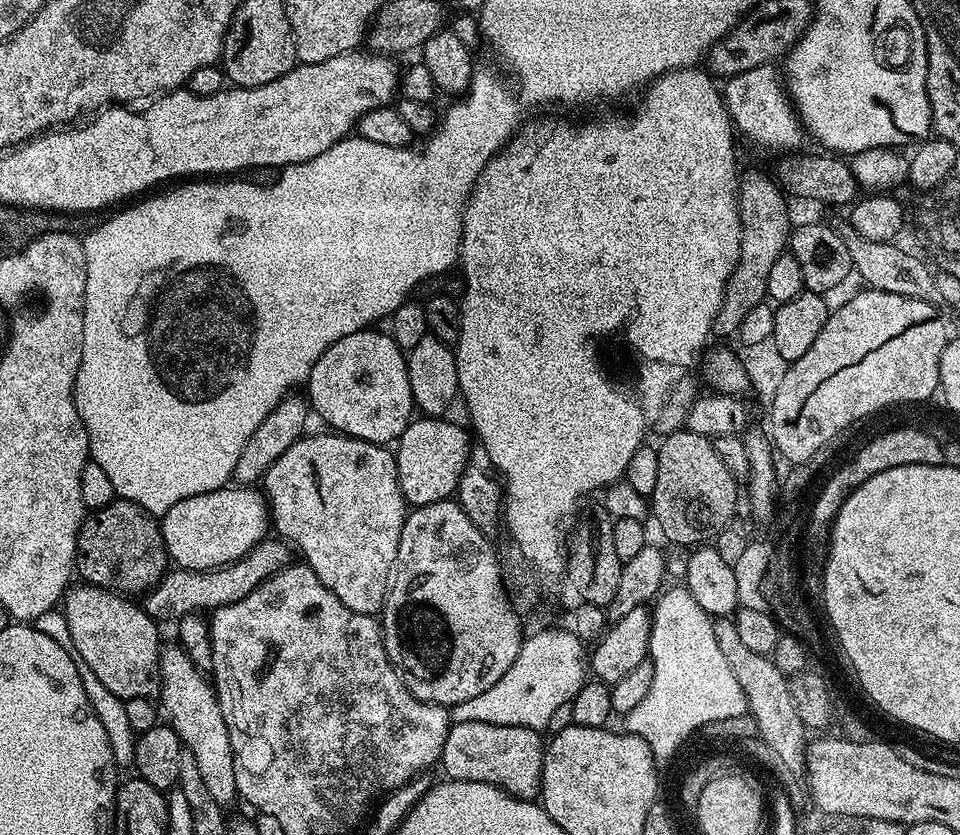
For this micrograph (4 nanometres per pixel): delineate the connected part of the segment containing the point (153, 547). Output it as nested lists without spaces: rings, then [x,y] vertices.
[[[119,498],[89,511],[76,535],[75,575],[83,583],[121,594],[147,594],[164,573],[170,561],[160,533],[160,520],[142,506]]]

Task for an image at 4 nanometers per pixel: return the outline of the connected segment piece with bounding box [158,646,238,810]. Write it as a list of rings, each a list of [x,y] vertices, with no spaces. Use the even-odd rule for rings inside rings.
[[[178,646],[165,647],[160,654],[160,695],[163,715],[178,734],[187,752],[194,754],[194,762],[202,773],[208,793],[225,810],[237,803],[238,793],[234,782],[234,754],[230,746],[230,734],[226,730],[226,718],[222,718],[216,689],[209,677],[190,662],[190,658]]]

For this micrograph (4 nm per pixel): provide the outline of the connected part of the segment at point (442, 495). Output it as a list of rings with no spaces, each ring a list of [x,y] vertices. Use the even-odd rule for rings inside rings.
[[[416,418],[406,426],[395,445],[394,455],[400,489],[409,505],[421,508],[449,499],[455,493],[462,474],[470,467],[469,433],[465,432],[448,418]]]

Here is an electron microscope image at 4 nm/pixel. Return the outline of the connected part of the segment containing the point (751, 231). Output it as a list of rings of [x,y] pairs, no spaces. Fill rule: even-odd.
[[[748,172],[740,176],[740,257],[728,279],[722,306],[714,318],[712,331],[717,337],[735,337],[738,326],[742,326],[749,310],[765,303],[770,269],[788,248],[788,238],[794,227],[794,220],[788,217],[787,199],[789,197],[784,189],[771,175]]]

